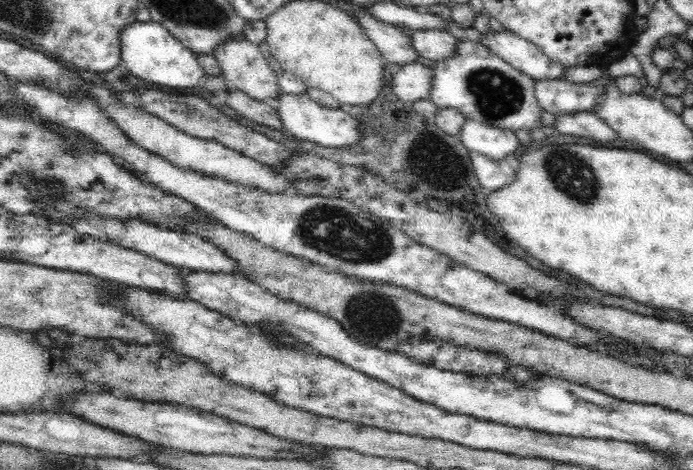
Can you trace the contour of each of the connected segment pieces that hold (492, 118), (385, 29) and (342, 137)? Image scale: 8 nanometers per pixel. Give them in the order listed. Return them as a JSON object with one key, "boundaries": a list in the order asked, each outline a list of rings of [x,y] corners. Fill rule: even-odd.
{"boundaries":[[[[458,40],[456,52],[432,66],[432,94],[430,100],[438,108],[454,108],[466,120],[484,122],[488,126],[504,130],[542,130],[540,104],[536,98],[536,82],[510,66],[506,60],[498,58],[482,42]]],[[[364,8],[356,10],[356,20],[364,28],[364,32],[370,36],[370,40],[376,44],[378,52],[388,64],[410,64],[416,62],[420,56],[416,54],[416,48],[412,44],[410,36],[402,34],[402,28],[386,24],[370,16]]],[[[280,92],[276,100],[278,100],[278,116],[284,124],[284,132],[288,132],[290,136],[296,136],[300,140],[306,140],[306,144],[316,142],[316,144],[326,146],[326,148],[344,148],[344,146],[358,144],[360,138],[362,138],[358,122],[340,108],[332,110],[332,108],[320,106],[308,94],[292,96],[292,94]]]]}

